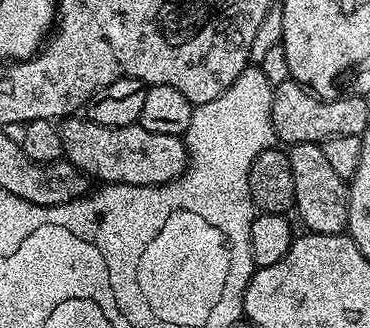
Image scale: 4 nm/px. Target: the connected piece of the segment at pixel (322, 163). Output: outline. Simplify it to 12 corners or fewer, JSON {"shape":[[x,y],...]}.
{"shape":[[293,143],[294,210],[312,235],[341,235],[348,180],[317,143]]}

